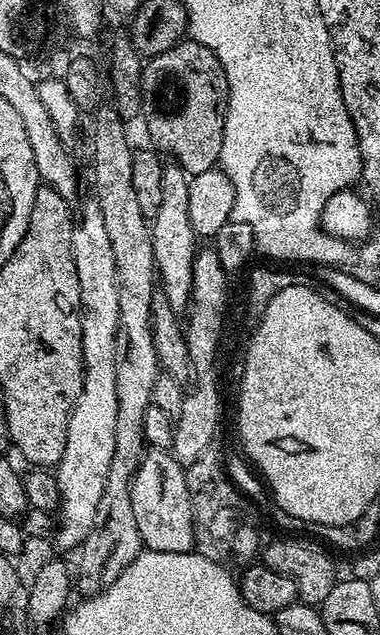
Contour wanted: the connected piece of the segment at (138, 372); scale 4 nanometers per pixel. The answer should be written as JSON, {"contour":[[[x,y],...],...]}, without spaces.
{"contour":[[[110,104],[94,111],[95,131],[91,134],[91,170],[95,173],[94,201],[99,203],[101,216],[105,216],[105,229],[109,231],[109,240],[113,242],[113,260],[117,266],[117,301],[121,312],[117,324],[117,346],[115,352],[115,368],[117,370],[117,440],[113,444],[113,460],[109,463],[109,476],[105,476],[105,488],[101,492],[101,500],[97,503],[97,512],[93,519],[93,528],[85,536],[83,545],[78,547],[79,574],[77,570],[77,590],[80,595],[90,596],[105,590],[117,580],[117,576],[144,549],[141,536],[137,532],[137,520],[133,517],[133,496],[131,481],[139,461],[145,453],[143,429],[145,428],[145,412],[151,407],[153,384],[159,377],[161,369],[154,340],[151,335],[151,300],[157,293],[157,275],[153,260],[153,244],[151,243],[151,227],[149,220],[141,212],[141,204],[137,204],[137,195],[133,189],[133,145],[127,139],[127,126],[123,118]]]}

